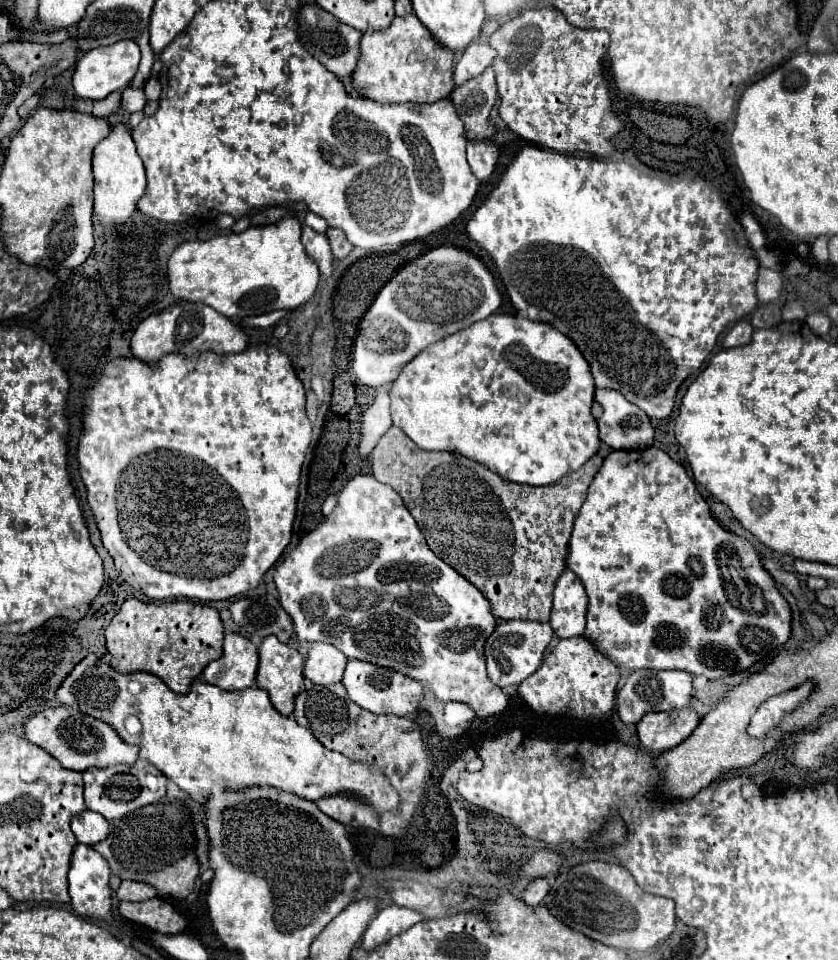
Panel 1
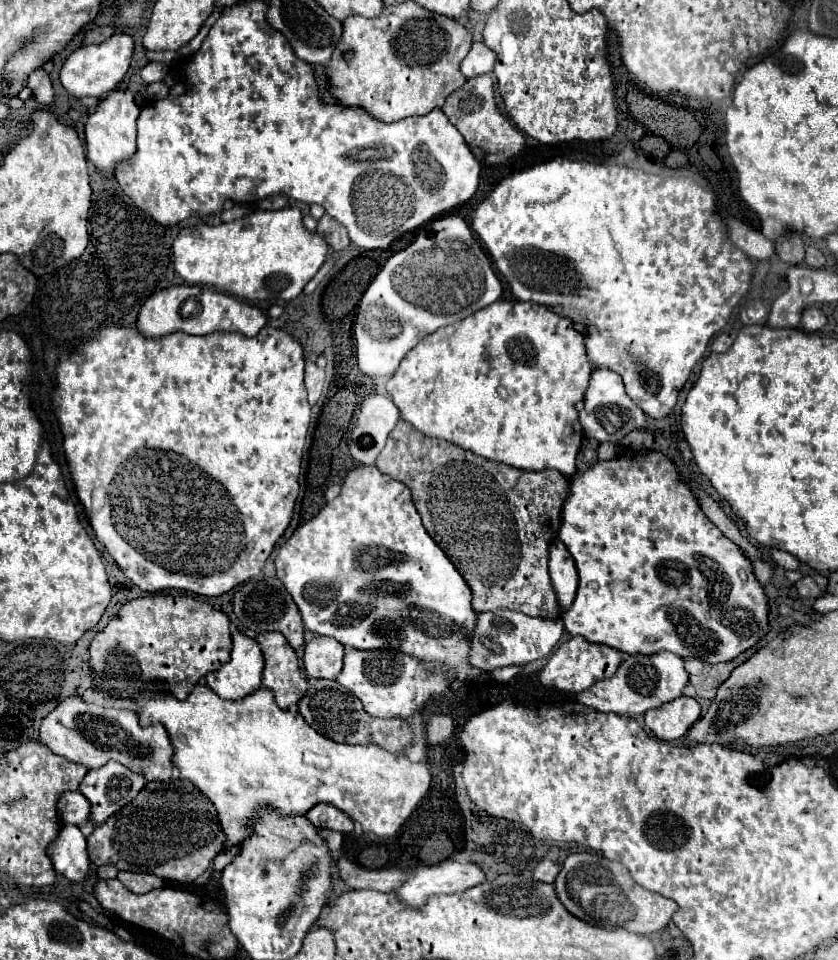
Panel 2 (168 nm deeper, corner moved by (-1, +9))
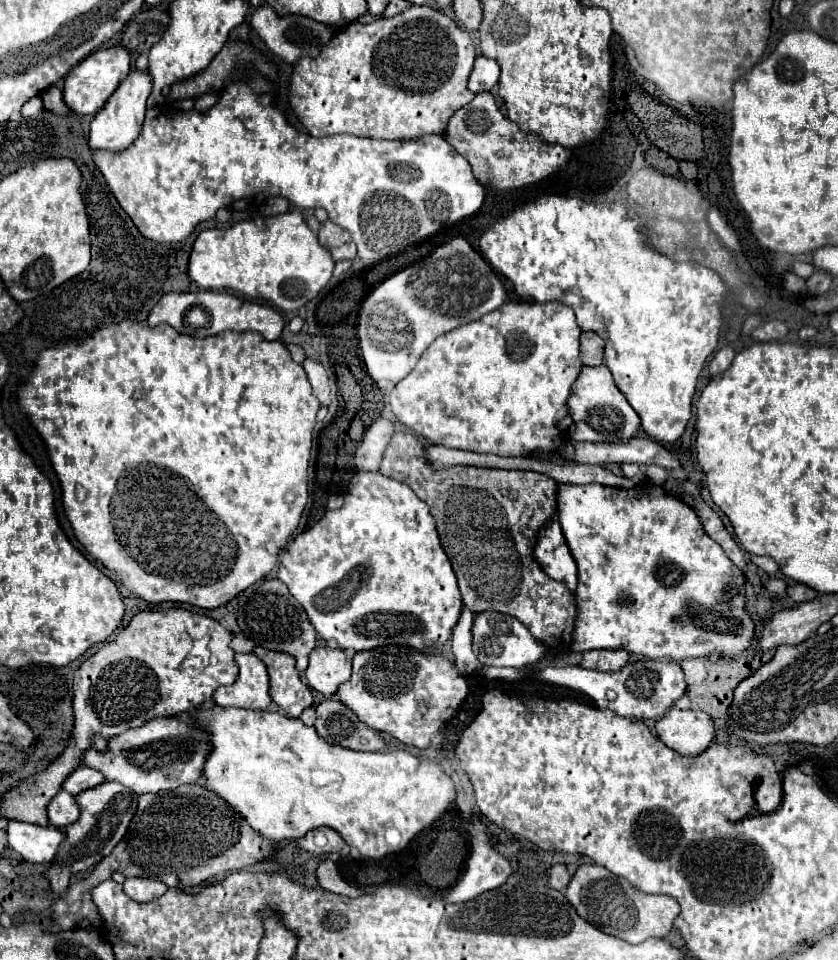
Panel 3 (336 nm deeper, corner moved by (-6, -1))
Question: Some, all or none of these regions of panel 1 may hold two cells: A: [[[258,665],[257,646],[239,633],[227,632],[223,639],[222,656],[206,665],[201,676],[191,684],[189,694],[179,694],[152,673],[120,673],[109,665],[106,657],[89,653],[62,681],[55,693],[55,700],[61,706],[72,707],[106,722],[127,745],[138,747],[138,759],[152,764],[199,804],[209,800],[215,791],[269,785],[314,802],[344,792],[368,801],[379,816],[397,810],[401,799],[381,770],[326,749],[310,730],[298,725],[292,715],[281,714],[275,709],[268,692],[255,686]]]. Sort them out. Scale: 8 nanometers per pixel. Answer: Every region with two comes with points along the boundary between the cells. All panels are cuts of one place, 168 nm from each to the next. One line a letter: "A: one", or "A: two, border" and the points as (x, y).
A: two, border (200, 677), (211, 684), (225, 689), (239, 690), (254, 686)

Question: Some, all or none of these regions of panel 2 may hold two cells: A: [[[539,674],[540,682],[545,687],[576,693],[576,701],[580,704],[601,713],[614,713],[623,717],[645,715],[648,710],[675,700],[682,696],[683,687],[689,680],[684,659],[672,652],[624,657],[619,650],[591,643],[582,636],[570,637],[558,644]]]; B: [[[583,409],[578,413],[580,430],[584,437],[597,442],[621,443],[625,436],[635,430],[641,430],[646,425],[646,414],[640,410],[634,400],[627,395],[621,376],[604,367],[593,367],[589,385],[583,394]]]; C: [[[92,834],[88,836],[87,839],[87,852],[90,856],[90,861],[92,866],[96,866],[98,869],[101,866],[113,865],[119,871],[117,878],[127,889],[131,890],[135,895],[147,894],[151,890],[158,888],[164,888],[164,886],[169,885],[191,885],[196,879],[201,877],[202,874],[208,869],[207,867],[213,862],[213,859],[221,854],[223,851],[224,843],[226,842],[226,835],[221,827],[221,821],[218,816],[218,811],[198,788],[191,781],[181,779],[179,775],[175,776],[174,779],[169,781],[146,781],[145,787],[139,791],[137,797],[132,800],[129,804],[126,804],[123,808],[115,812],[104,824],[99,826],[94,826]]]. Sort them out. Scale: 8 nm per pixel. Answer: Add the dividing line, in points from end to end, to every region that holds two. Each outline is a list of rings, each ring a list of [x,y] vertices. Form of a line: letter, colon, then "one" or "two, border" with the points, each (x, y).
A: two, border (624, 657), (610, 676), (595, 681), (577, 694)
B: one
C: two, border (120, 871), (145, 871), (158, 875), (167, 883)

